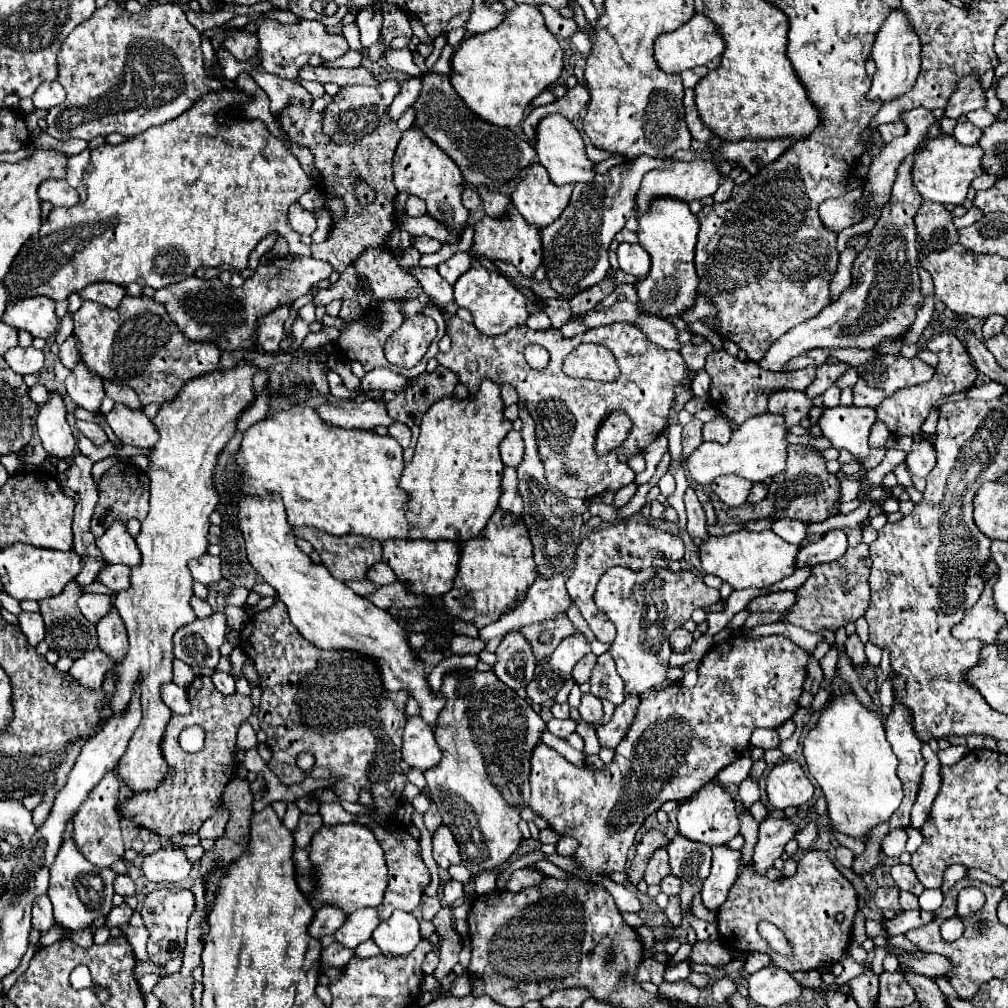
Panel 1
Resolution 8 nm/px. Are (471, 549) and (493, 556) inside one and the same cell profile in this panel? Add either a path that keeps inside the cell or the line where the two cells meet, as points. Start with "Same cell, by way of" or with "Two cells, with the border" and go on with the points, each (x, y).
Same cell, by way of (481, 560)

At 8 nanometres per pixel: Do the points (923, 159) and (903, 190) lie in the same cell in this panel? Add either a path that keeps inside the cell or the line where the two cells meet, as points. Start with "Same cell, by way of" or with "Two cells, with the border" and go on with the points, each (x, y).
Two cells, with the border (914, 153), (913, 166), (911, 171), (911, 181), (914, 185), (914, 188), (918, 191), (918, 194), (922, 197), (923, 201)

